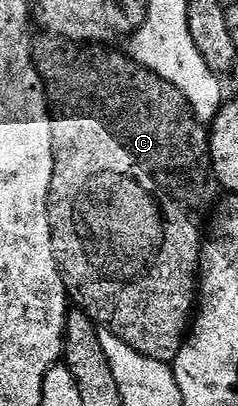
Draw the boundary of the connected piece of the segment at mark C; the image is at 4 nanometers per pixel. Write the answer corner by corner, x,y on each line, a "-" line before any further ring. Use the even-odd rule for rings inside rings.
45,33
32,42
33,63
37,67
40,79
43,80
43,91
47,95
47,104
51,110
51,126
53,127
53,155
55,166
53,167
53,183
47,196
47,210
49,211
49,223
51,224
51,238
53,239
53,251
59,264
59,271
63,274
63,282
67,288
67,296
76,306
81,307
82,312
91,316
96,326
108,329
124,340
127,346
135,349
141,355
152,357
158,361
168,363
175,362
184,347
185,338
189,333
189,326
193,321
193,314
197,309
197,290
201,285
201,258
203,256
203,243
205,240
205,226
216,208
221,197
221,186
215,178
215,168
211,162
211,139
209,129
204,122
197,119
189,99
173,87
161,75
146,69
139,64
134,57
126,52
115,54
109,63
109,76
107,76
107,91
99,93
93,87
98,85
96,77
107,69
107,61
103,58
104,49
99,45
87,43
87,51
73,51
65,53
61,57
61,71
53,67
51,51
55,47
55,36

